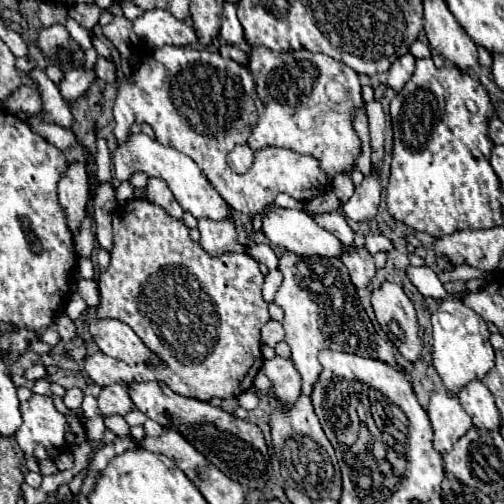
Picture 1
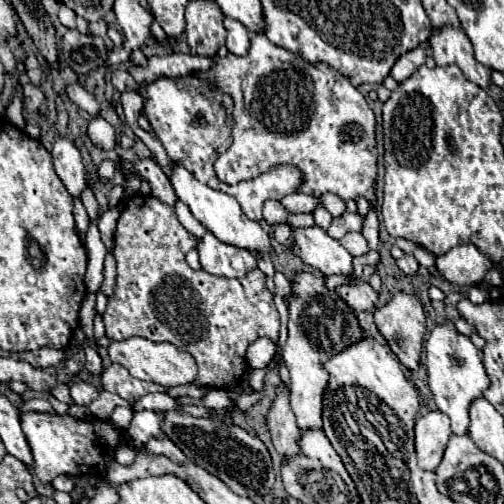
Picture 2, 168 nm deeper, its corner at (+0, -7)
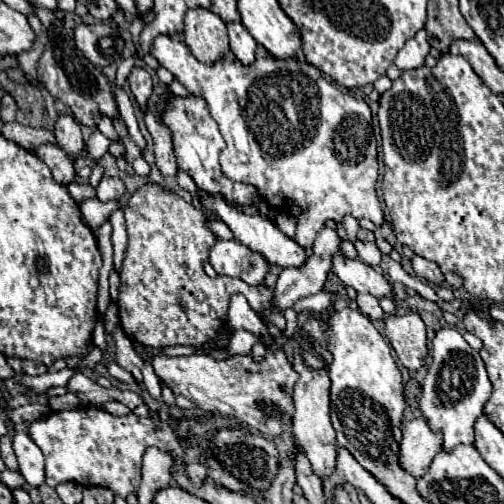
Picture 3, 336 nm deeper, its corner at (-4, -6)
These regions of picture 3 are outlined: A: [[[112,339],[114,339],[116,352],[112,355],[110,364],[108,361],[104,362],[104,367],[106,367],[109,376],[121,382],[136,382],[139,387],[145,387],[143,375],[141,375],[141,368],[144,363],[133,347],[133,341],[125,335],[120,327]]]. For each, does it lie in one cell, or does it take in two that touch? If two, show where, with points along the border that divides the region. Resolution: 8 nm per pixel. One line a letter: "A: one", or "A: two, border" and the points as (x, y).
A: two, border (111, 360), (124, 368), (135, 381)

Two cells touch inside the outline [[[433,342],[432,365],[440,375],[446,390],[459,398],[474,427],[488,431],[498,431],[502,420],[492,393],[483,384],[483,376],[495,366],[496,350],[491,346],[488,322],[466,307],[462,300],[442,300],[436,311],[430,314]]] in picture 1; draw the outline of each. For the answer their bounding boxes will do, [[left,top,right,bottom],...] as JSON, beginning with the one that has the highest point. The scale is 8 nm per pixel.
[[430,300,496,394],[455,379,502,431]]

